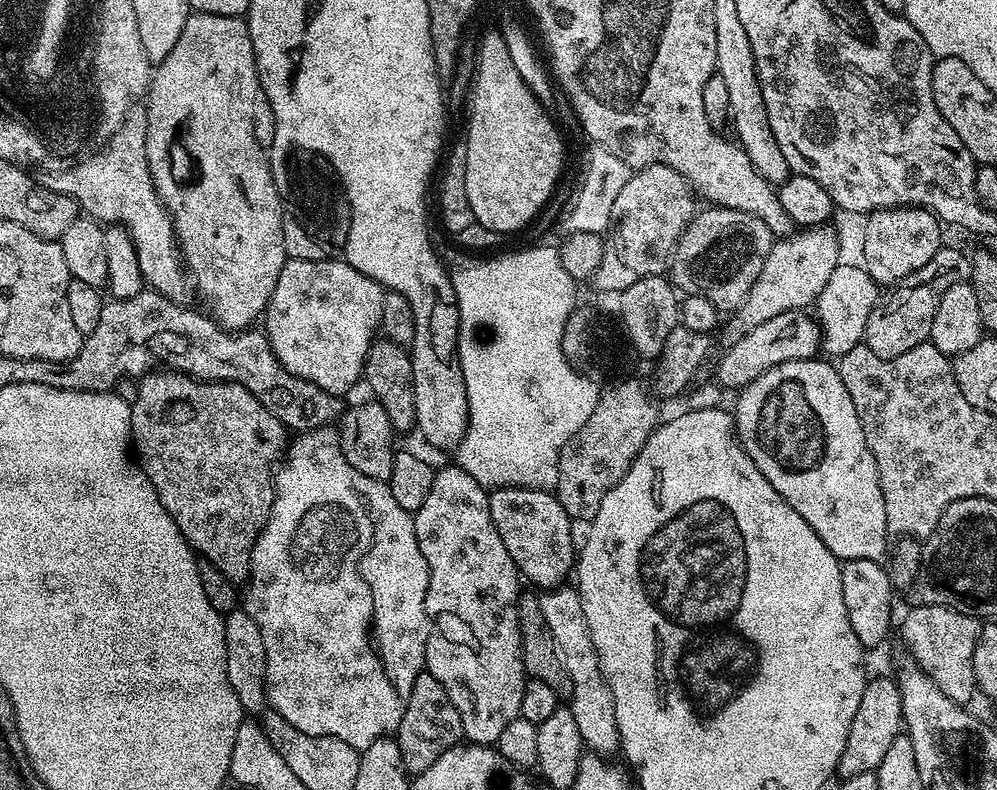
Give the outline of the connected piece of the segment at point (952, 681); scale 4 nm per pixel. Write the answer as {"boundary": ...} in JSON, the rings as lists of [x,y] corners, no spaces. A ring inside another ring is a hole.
{"boundary":[[[918,604],[909,609],[908,617],[904,620],[904,644],[908,647],[907,655],[940,687],[946,698],[950,698],[956,704],[967,705],[968,699],[978,692],[974,678],[974,646],[978,642],[981,621],[967,612],[959,612],[956,608],[946,606]]]}

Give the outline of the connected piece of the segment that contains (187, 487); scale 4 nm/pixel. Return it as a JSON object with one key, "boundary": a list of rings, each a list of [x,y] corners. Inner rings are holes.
{"boundary":[[[153,370],[139,384],[140,393],[136,400],[131,401],[130,440],[135,455],[136,452],[140,455],[140,471],[146,474],[158,498],[164,496],[162,506],[168,504],[166,510],[191,548],[207,563],[214,565],[226,579],[247,581],[252,568],[252,547],[266,526],[276,497],[274,465],[286,448],[284,423],[263,400],[254,398],[254,394],[241,384],[196,380],[175,370]]]}

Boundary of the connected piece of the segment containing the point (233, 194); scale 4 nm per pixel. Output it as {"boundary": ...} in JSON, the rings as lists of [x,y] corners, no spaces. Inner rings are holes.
{"boundary":[[[193,11],[188,17],[186,26],[182,26],[182,34],[178,38],[178,42],[174,42],[174,50],[170,50],[170,54],[166,54],[166,58],[162,63],[155,65],[154,71],[151,73],[151,84],[148,87],[147,95],[147,115],[148,115],[148,125],[146,126],[146,162],[150,166],[150,178],[154,182],[154,190],[158,194],[158,198],[164,203],[164,209],[167,210],[168,216],[172,219],[172,230],[176,237],[176,243],[180,249],[180,255],[184,257],[184,263],[186,265],[187,271],[190,273],[191,279],[194,281],[194,288],[200,291],[200,296],[202,299],[208,303],[207,311],[210,313],[213,320],[220,325],[221,329],[227,330],[233,334],[241,331],[248,330],[253,327],[252,324],[261,319],[264,314],[265,308],[268,307],[270,298],[274,294],[274,286],[278,286],[278,274],[282,274],[282,266],[285,262],[284,255],[284,243],[282,242],[282,222],[286,215],[286,209],[284,209],[284,204],[280,201],[281,189],[278,187],[277,177],[274,175],[274,164],[270,159],[270,152],[267,147],[264,148],[260,145],[260,140],[264,142],[271,141],[272,139],[272,111],[270,110],[270,102],[266,98],[266,94],[262,90],[260,85],[260,79],[258,78],[258,70],[256,69],[256,59],[254,58],[254,46],[252,45],[252,39],[250,38],[250,30],[248,29],[247,19],[241,18],[239,16],[219,16],[218,14],[206,14],[205,12]]]}

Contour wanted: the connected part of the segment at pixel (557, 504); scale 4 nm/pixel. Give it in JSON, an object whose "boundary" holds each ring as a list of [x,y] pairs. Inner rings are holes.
{"boundary":[[[493,488],[488,497],[490,518],[494,518],[494,526],[498,530],[498,538],[506,546],[510,558],[514,558],[516,569],[521,577],[528,580],[540,590],[551,590],[561,587],[564,580],[573,575],[574,565],[578,559],[577,545],[572,545],[572,528],[574,521],[562,510],[562,502],[551,491],[542,488]]]}

